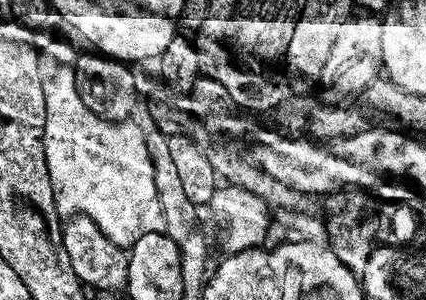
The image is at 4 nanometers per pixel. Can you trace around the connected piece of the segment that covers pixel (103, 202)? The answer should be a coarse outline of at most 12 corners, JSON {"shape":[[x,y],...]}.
{"shape":[[40,53],[57,211],[132,246],[164,229],[145,129],[83,106]]}

